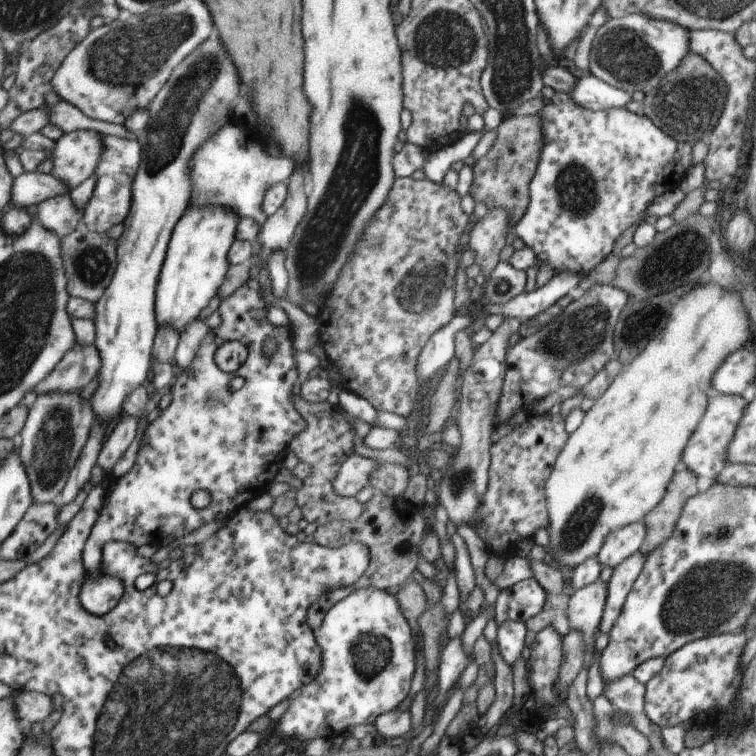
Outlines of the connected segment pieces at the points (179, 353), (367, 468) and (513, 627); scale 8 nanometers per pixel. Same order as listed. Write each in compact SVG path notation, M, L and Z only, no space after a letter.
M191 320L185 326L185 330L179 334L179 346L177 346L175 356L173 356L179 370L181 368L191 370L191 364L197 356L197 350L209 332L211 332L211 328L207 328L201 320Z
M355 452L345 458L339 474L333 480L333 492L343 498L355 498L355 494L369 486L369 476L377 470L377 462L357 456Z
M505 620L501 624L497 624L497 636L495 636L495 642L497 642L497 648L499 648L499 654L501 658L511 666L519 656L521 656L521 650L523 650L523 638L525 638L525 622L511 622L511 620Z

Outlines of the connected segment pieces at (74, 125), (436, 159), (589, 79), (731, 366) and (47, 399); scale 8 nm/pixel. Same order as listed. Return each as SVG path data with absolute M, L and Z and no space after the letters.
M59 100L55 106L45 106L45 108L49 108L51 124L57 124L65 134L81 132L81 130L95 130L95 132L99 132L101 136L137 140L137 136L135 136L133 132L129 132L125 126L93 120L93 118L89 118L87 114L83 114L83 110L79 110L77 106L73 106L73 104L67 102L67 100Z
M489 108L489 112L483 114L483 132L473 132L473 134L467 134L463 136L461 140L457 140L457 144L451 144L451 146L445 146L433 154L427 156L425 164L423 164L423 172L425 172L425 180L431 180L435 184L441 184L445 172L449 170L449 166L453 162L461 162L465 160L467 156L473 154L473 148L479 144L481 136L489 134L489 132L495 132L497 126L501 126L505 120L503 112L495 110L495 108Z
M585 74L583 78L577 80L577 84L569 96L579 106L593 110L593 112L625 108L625 104L631 102L631 96L625 90L619 90L619 88L615 88L595 76L589 76L589 74Z
M747 350L733 352L733 356L721 364L713 378L713 388L721 394L741 394L755 378L755 360Z
M49 392L35 396L27 426L21 434L21 460L33 482L35 504L53 504L65 490L83 448L89 442L91 430L97 422L95 404L91 398L83 398L79 392Z

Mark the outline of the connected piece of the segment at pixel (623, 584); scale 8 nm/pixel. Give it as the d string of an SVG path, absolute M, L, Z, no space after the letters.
M637 550L633 556L623 560L617 568L613 568L609 582L605 584L607 586L607 600L605 600L605 610L603 610L603 618L599 624L599 632L609 634L613 622L621 614L621 606L623 606L627 594L631 592L633 582L641 576L645 560L647 560L647 556L641 550Z

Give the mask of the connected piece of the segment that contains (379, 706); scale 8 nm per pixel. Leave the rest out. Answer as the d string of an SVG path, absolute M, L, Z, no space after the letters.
M375 586L361 588L351 592L347 598L333 604L323 624L315 630L317 644L321 648L321 672L315 676L311 684L305 688L291 692L285 700L289 702L287 712L279 718L275 726L271 726L273 734L277 734L281 740L299 740L301 750L307 742L313 738L331 740L335 736L341 736L341 732L347 726L355 724L375 724L379 716L385 716L387 712L395 710L395 706L407 696L413 676L413 630L409 630L409 622L401 610L401 602L397 602L395 594L389 594L385 590L379 590Z

